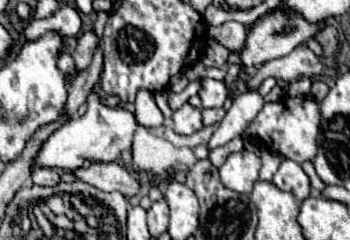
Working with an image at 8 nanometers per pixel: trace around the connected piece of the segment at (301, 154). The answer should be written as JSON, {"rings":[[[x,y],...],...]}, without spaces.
{"rings":[[[282,97],[276,103],[266,103],[256,119],[248,125],[246,135],[258,139],[266,149],[280,153],[296,163],[314,161],[316,135],[320,129],[320,107],[314,97]]]}

